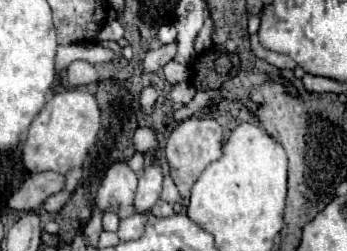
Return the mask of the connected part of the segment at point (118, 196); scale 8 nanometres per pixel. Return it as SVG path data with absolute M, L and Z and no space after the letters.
M114 163L108 169L108 173L98 189L96 207L102 213L114 211L120 219L136 215L138 213L134 207L136 185L138 185L136 173L126 163Z

